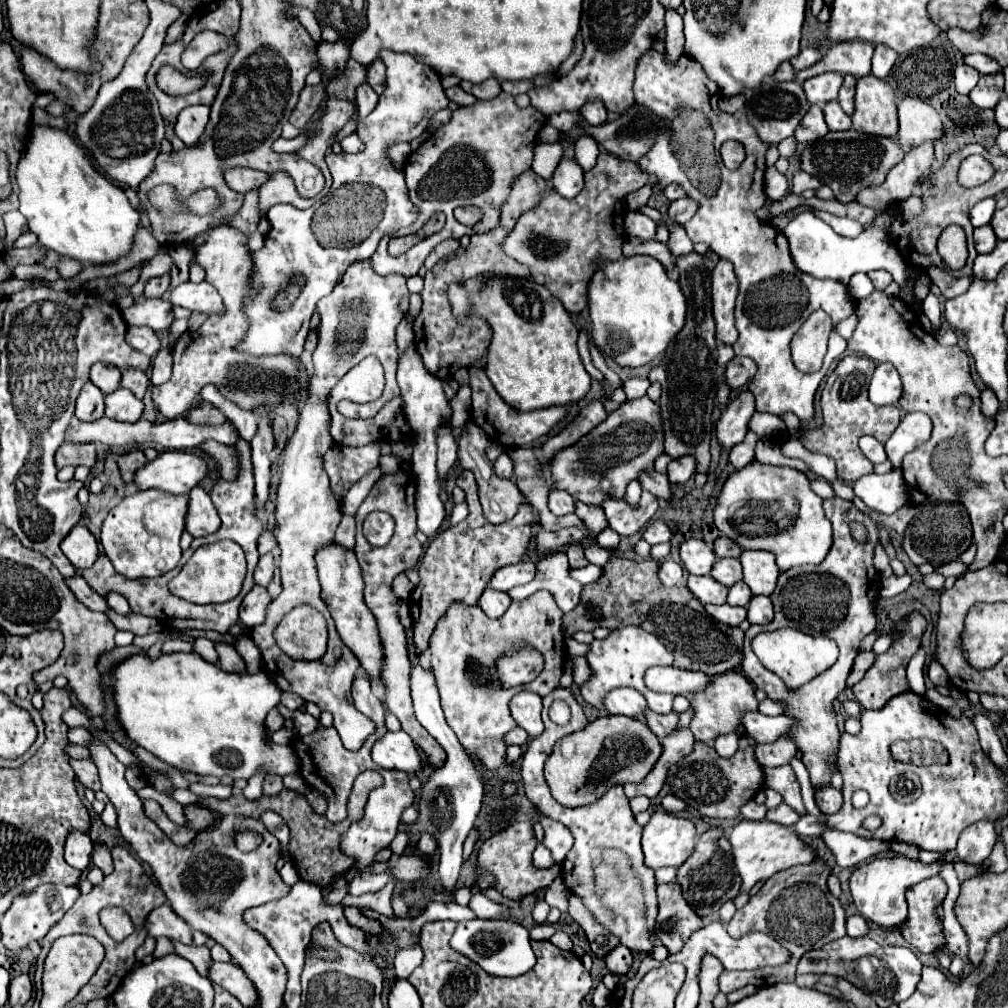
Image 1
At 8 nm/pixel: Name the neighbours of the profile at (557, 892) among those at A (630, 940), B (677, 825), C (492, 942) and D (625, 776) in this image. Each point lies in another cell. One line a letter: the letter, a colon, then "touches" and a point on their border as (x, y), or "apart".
A: touches (565, 884)
B: apart
C: apart
D: apart

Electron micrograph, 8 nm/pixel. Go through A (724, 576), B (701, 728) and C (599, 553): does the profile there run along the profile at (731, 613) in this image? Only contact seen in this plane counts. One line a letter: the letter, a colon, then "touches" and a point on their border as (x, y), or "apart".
A: apart
B: apart
C: apart

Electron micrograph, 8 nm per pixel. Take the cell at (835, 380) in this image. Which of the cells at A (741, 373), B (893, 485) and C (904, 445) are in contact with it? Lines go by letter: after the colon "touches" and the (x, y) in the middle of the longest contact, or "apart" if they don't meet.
A: apart
B: touches (861, 476)
C: touches (894, 429)

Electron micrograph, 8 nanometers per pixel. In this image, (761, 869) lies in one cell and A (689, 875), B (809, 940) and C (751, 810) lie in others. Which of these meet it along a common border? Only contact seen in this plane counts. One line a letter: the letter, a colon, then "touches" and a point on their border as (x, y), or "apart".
A: touches (733, 862)
B: touches (790, 867)
C: touches (753, 820)

